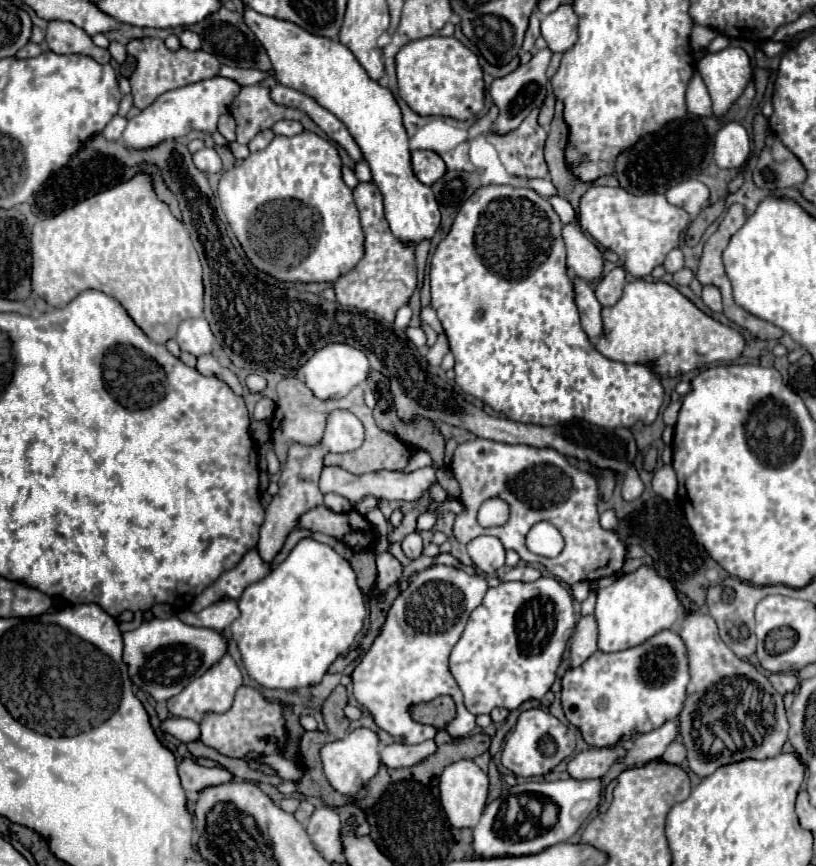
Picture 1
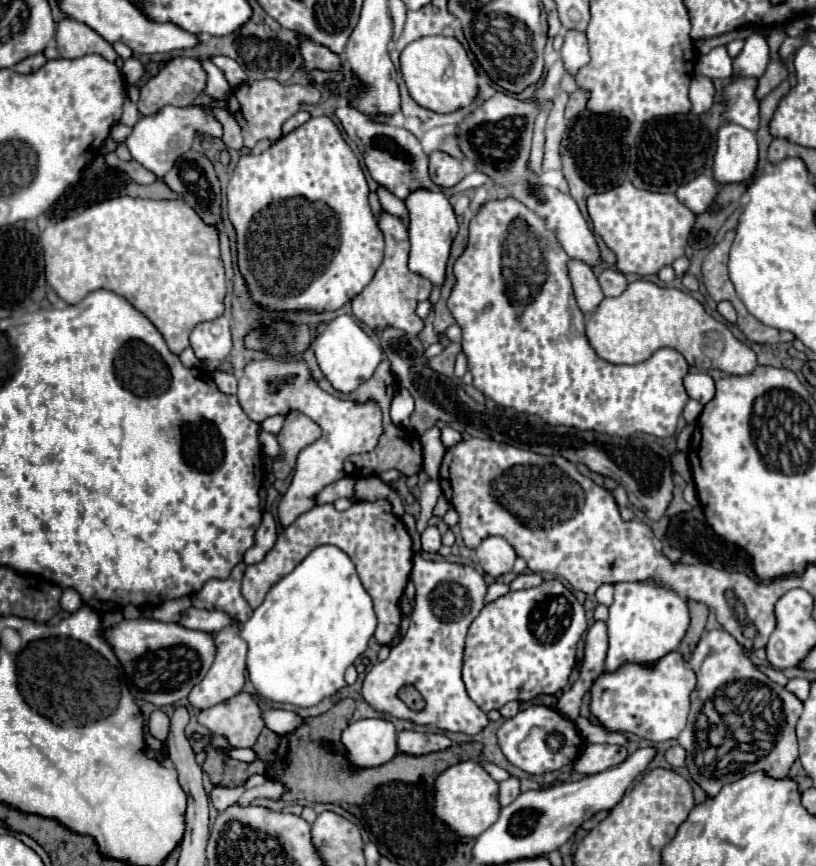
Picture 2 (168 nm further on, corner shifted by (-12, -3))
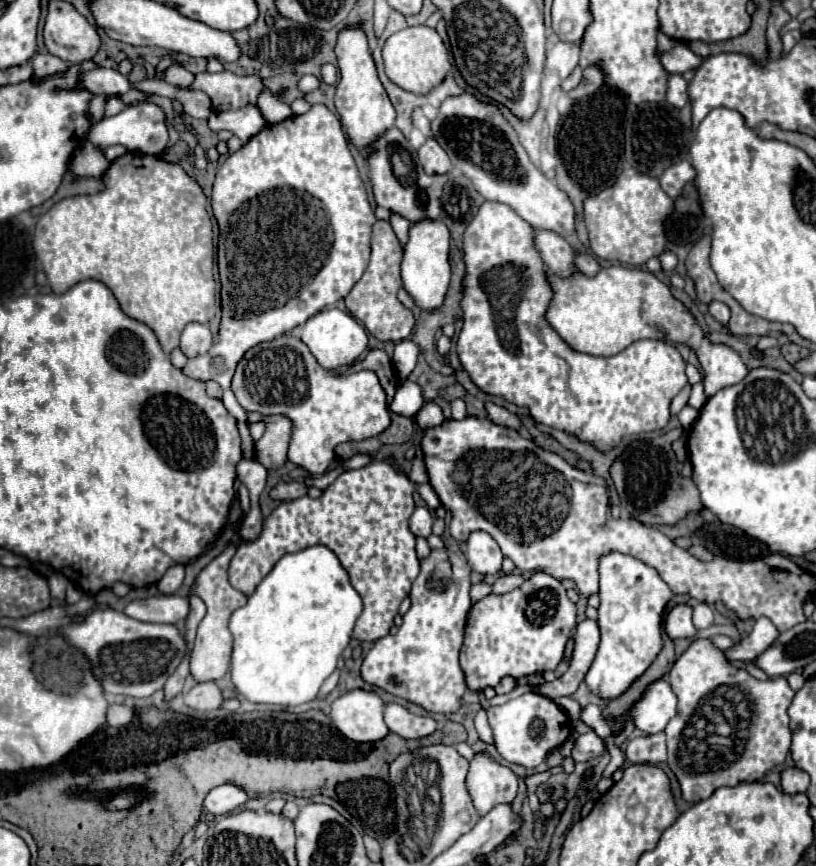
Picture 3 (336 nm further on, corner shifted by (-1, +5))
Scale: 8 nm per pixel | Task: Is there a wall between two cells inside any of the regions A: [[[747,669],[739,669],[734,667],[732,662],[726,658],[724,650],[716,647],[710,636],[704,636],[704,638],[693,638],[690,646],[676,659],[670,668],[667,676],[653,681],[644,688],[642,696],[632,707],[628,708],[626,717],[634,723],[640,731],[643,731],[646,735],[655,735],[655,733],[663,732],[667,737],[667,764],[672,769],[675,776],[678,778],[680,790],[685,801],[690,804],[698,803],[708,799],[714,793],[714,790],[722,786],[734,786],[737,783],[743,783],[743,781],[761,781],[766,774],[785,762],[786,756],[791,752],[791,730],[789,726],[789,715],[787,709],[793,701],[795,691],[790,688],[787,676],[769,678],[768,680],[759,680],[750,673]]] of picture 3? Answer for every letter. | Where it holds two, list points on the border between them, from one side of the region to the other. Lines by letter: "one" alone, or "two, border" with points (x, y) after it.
A: two, border (667, 676), (671, 691), (676, 697), (676, 711), (663, 728), (663, 731)

